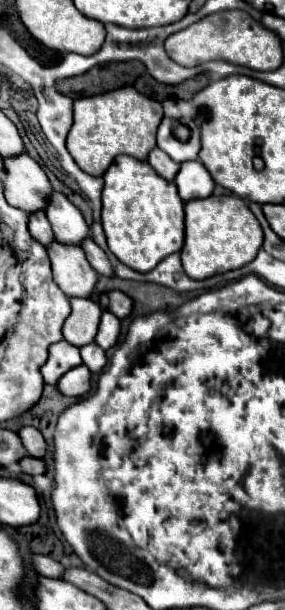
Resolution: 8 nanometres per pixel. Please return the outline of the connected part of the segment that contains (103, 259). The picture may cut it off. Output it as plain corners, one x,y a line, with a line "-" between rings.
86,239
86,241
82,241
82,245
80,245
82,249
84,249
84,253
86,253
86,259
88,259
88,263
100,273
100,275
112,275
112,269
110,269
110,261
108,261
108,257
106,257
106,253
92,241
92,239

